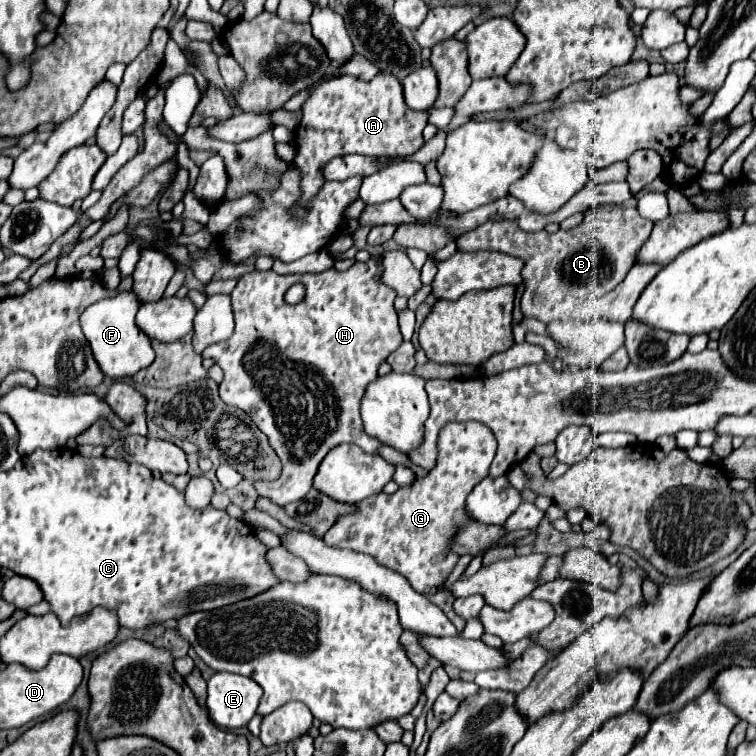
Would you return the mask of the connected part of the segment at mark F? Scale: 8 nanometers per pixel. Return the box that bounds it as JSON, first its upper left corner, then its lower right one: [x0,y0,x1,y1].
[80,289,154,377]

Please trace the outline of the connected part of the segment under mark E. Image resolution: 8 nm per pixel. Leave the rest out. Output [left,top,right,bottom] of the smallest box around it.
[206,671,262,729]

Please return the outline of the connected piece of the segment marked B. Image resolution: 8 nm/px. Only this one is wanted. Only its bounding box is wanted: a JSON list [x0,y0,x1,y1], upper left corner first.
[456,205,654,323]

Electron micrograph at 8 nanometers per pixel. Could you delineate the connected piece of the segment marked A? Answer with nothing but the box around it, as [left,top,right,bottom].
[294,71,428,203]

